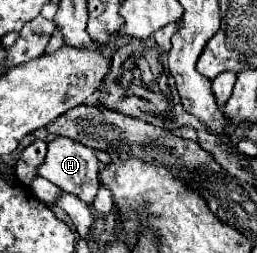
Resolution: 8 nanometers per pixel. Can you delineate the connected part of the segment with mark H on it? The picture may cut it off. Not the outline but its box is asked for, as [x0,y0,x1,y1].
[37,136,101,202]

